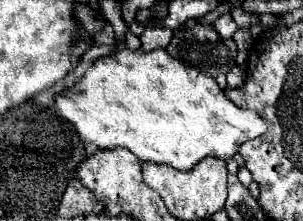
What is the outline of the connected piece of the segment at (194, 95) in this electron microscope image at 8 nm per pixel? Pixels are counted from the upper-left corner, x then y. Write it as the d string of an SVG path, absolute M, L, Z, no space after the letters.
M121 48L105 58L93 60L73 88L55 96L55 110L59 118L71 124L83 142L109 150L127 148L143 162L163 162L177 170L189 170L205 156L229 160L243 142L253 140L267 130L257 112L237 108L227 96L223 96L223 90L213 78L197 72L197 68L181 64L165 50L145 52L143 48Z

